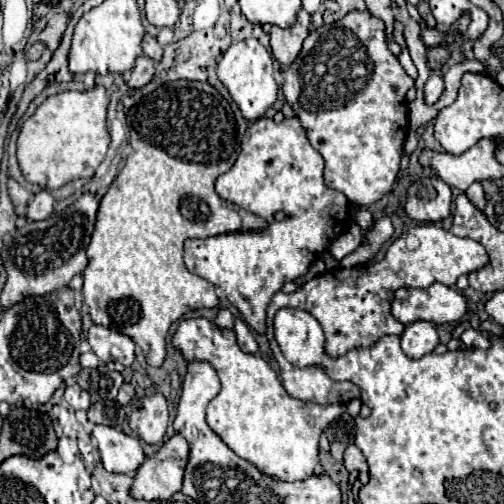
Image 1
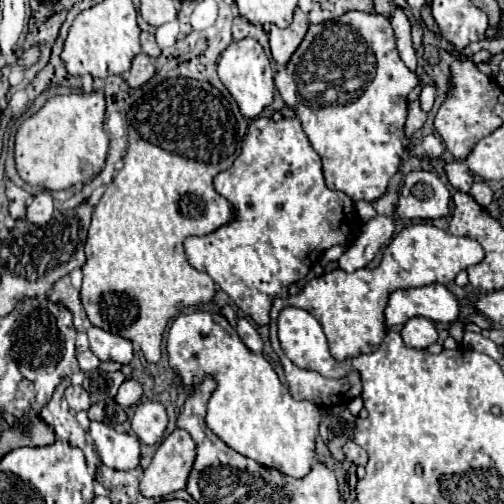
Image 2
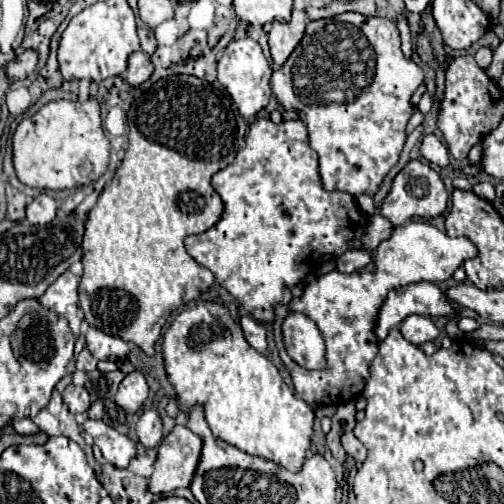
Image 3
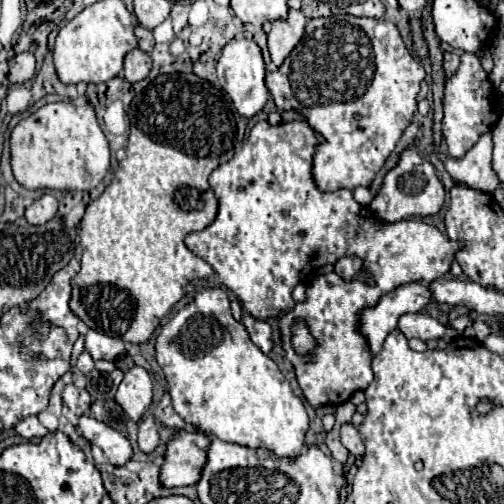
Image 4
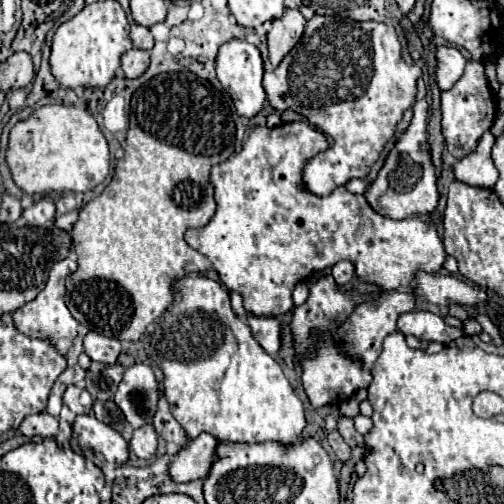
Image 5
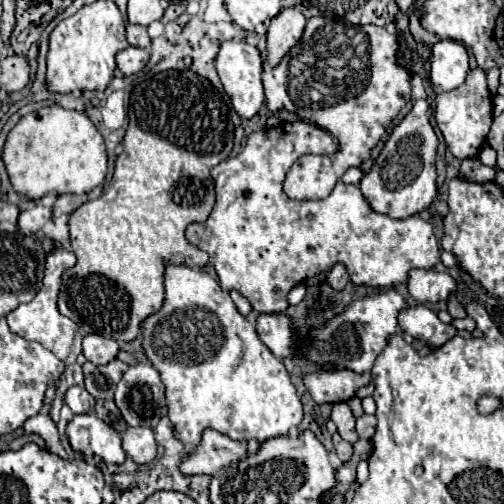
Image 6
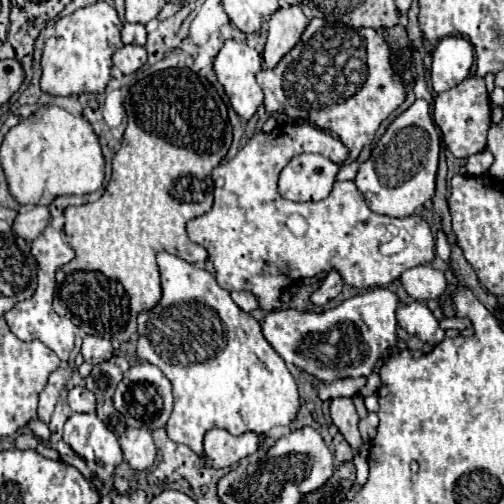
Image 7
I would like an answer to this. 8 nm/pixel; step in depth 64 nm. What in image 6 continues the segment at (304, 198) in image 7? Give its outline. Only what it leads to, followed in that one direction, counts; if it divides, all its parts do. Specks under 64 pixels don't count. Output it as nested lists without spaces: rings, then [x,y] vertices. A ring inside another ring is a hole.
[[[320,16],[320,18],[310,18],[310,20],[308,20],[300,42],[282,58],[282,62],[280,62],[278,66],[262,72],[266,106],[268,106],[270,112],[278,112],[278,110],[286,108],[288,112],[294,112],[296,116],[300,116],[302,120],[312,122],[312,124],[320,126],[322,130],[330,132],[330,134],[338,140],[338,146],[340,146],[340,150],[338,150],[336,154],[332,154],[332,156],[302,156],[302,158],[298,158],[296,164],[288,170],[288,176],[286,176],[286,180],[284,180],[284,192],[286,192],[286,196],[290,196],[292,200],[322,200],[322,198],[326,198],[326,196],[332,192],[334,184],[342,178],[342,174],[344,174],[350,166],[360,166],[360,164],[368,158],[368,154],[372,152],[372,148],[380,142],[386,126],[392,122],[392,118],[394,118],[394,116],[406,106],[406,102],[410,100],[410,74],[408,74],[408,70],[404,70],[402,66],[398,66],[398,62],[396,62],[396,48],[398,48],[398,44],[396,44],[396,34],[388,32],[386,28],[378,28],[378,26],[372,26],[372,24],[368,24],[368,26],[354,26],[354,24],[350,24],[350,22],[346,22],[346,20],[340,20],[340,18],[324,18],[324,16]]]

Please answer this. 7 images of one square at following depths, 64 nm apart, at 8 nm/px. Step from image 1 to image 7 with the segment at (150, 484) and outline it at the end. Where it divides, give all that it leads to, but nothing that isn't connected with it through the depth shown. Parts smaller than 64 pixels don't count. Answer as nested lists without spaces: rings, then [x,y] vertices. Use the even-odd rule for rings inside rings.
[[[214,428],[204,438],[204,456],[210,466],[226,468],[254,454],[264,444],[264,438],[266,436],[256,436],[256,432],[232,436],[228,430]]]

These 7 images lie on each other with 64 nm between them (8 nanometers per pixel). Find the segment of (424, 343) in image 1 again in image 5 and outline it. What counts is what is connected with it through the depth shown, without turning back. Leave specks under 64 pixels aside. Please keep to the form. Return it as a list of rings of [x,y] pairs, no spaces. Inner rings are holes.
[[[412,310],[412,312],[400,314],[398,330],[402,334],[412,334],[418,340],[442,342],[442,344],[448,344],[454,338],[462,336],[460,328],[446,326],[438,314],[432,314],[428,310]]]

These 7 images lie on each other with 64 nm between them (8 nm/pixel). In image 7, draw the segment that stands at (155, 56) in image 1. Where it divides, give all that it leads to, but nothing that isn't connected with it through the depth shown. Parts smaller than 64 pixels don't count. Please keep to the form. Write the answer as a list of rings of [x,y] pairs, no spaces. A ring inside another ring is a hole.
[[[124,22],[124,28],[122,28],[122,42],[124,42],[124,44],[138,44],[138,46],[144,46],[144,44],[146,44],[146,28],[144,28],[142,24]]]

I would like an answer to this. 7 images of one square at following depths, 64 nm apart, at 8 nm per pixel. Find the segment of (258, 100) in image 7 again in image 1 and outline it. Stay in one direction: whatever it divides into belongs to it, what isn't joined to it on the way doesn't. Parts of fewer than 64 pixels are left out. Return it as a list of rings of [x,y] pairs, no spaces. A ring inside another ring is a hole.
[[[248,38],[242,42],[234,42],[222,56],[218,64],[218,78],[228,88],[232,100],[238,104],[240,112],[246,120],[254,122],[264,116],[264,112],[276,102],[278,96],[278,84],[274,80],[274,66],[268,50],[256,40]]]

